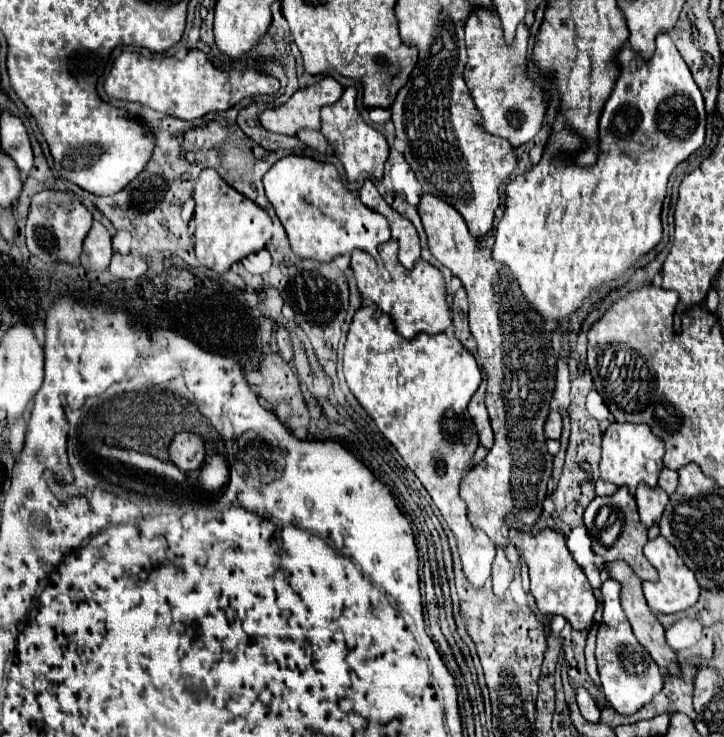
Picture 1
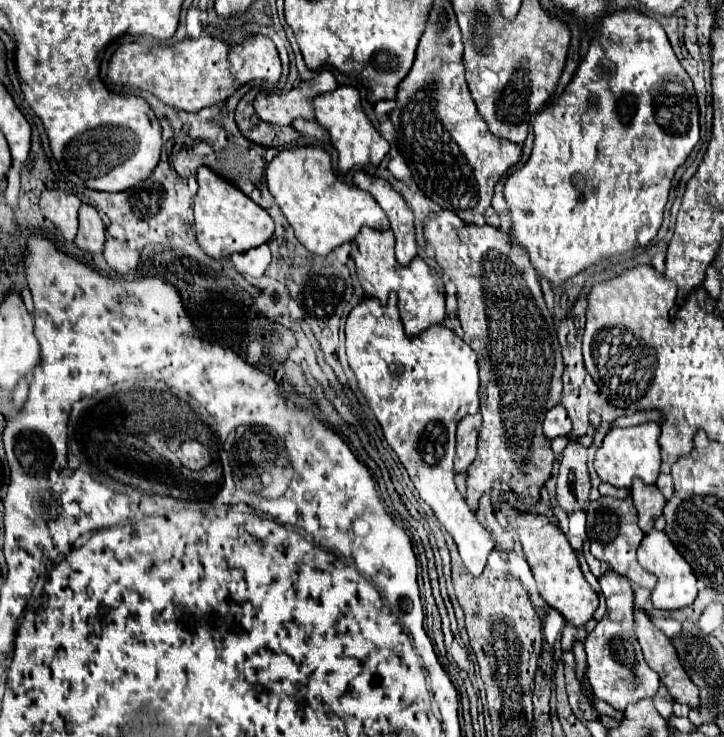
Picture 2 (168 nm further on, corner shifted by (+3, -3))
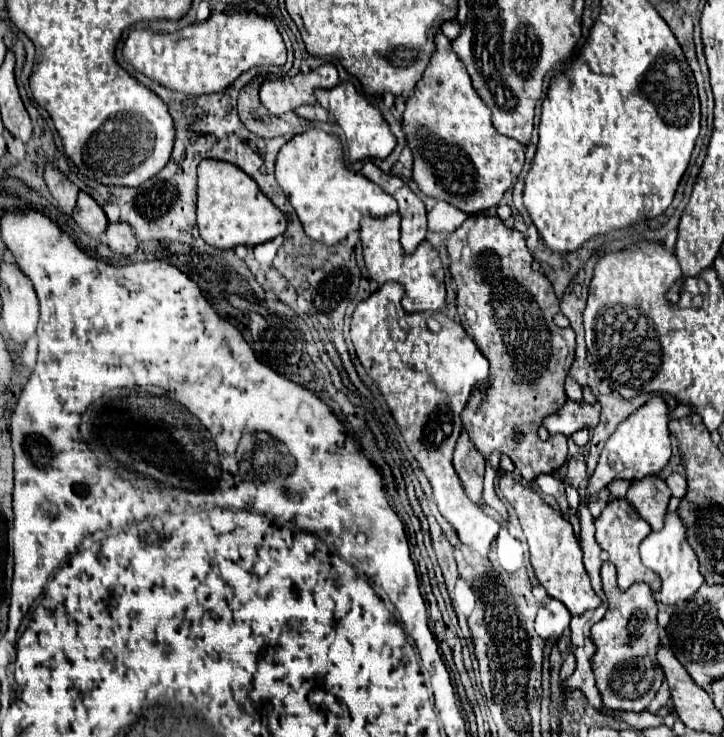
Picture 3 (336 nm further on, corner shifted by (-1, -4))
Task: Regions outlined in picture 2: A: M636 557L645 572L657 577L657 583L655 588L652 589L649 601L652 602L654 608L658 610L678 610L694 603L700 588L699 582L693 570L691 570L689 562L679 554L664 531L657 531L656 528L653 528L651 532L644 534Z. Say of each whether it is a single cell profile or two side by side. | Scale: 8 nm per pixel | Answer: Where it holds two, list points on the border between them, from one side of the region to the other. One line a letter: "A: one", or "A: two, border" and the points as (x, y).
A: one

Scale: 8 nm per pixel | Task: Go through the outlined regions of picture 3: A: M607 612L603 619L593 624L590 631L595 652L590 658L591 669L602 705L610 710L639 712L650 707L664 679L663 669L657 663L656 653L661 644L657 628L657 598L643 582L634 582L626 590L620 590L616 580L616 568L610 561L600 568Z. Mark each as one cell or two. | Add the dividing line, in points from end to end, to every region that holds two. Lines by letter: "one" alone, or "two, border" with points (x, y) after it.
A: one

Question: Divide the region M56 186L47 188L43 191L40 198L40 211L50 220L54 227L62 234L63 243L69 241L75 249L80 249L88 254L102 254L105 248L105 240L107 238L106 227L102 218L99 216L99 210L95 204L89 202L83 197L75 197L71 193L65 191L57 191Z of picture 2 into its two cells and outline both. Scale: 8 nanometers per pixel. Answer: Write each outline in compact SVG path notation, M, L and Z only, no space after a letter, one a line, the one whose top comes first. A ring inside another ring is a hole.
M47 188L41 194L40 211L62 234L63 243L69 241L69 244L73 244L78 233L78 211L84 199L55 188Z
M87 200L81 202L78 211L78 233L74 239L73 247L80 249L88 254L102 254L107 238L106 227L99 210L95 204Z

